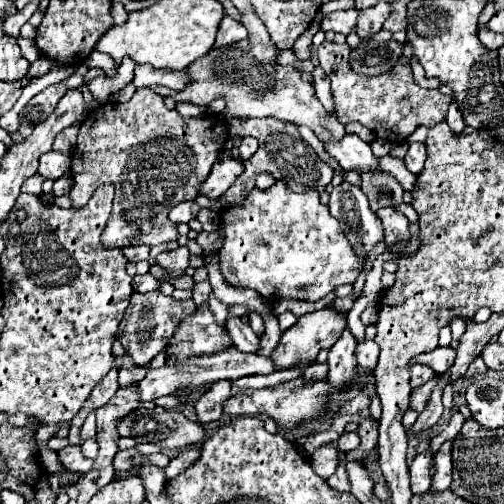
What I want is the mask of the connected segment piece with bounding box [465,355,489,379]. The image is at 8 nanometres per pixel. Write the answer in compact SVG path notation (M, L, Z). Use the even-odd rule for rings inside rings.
M479 355L469 365L468 370L465 374L465 377L473 379L473 378L488 374L488 371L489 371L488 367L485 365L483 359Z

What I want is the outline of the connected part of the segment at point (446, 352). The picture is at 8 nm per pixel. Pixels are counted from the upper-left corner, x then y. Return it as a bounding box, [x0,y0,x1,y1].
[408,347,456,375]

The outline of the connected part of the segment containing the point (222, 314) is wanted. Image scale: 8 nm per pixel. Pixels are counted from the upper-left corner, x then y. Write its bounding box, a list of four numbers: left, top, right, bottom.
[208,293,228,325]

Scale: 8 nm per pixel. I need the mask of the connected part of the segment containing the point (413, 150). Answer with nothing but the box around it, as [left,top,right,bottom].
[404,143,426,173]

